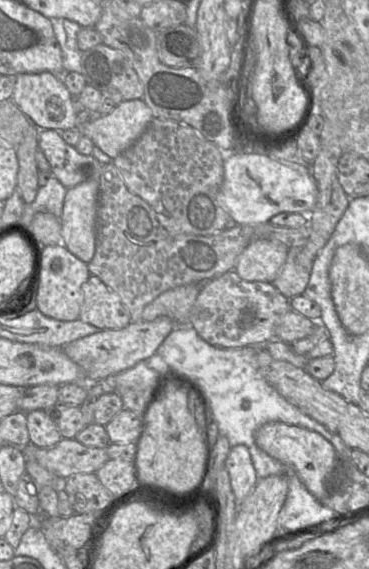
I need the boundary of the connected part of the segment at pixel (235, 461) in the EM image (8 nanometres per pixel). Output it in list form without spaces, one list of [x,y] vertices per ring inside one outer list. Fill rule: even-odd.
[[[242,444],[232,446],[224,467],[229,474],[233,494],[240,503],[251,493],[258,482],[248,448]]]

